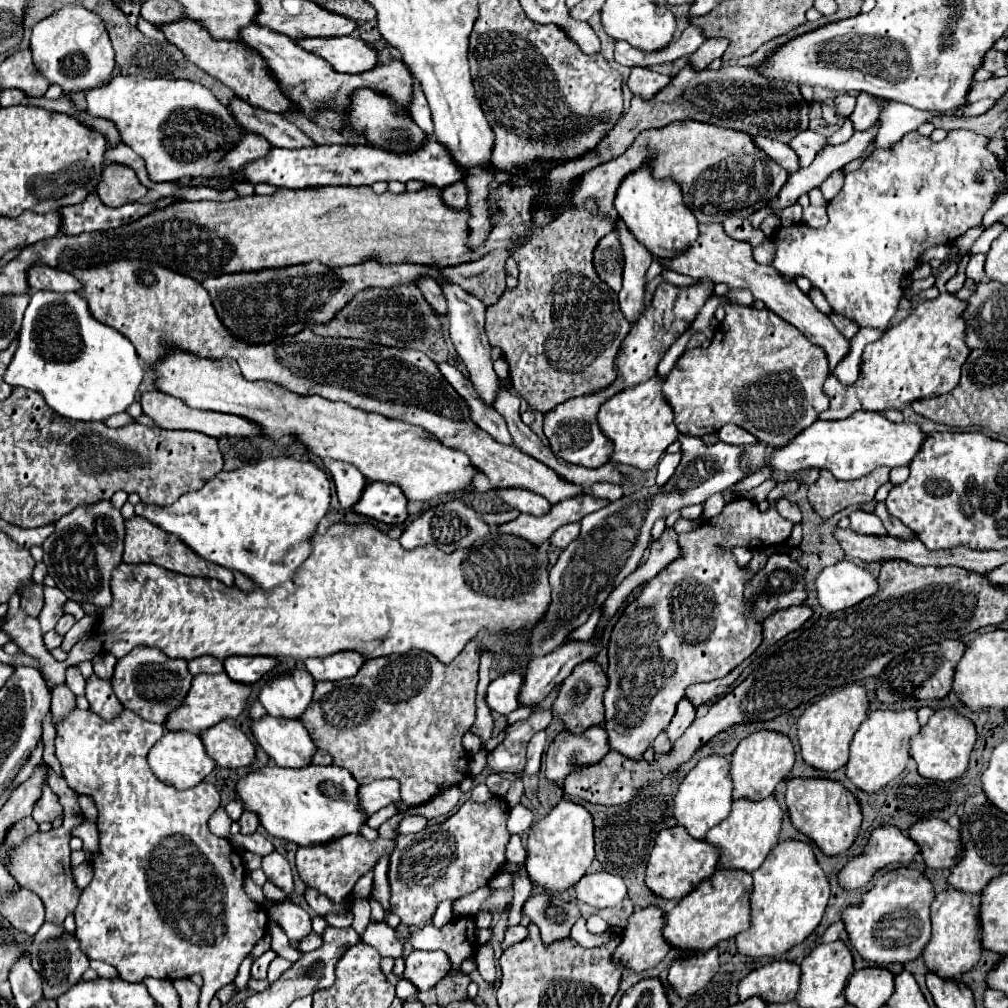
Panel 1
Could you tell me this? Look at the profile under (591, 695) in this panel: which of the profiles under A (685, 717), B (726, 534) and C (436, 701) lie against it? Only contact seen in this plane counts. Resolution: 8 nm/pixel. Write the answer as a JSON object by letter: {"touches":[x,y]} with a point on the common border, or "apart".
{"A":"apart","B":{"touches":[603,698]},"C":"apart"}

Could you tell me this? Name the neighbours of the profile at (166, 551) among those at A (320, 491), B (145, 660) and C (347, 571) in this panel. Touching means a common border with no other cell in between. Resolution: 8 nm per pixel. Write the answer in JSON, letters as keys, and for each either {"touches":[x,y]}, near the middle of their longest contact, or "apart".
{"A":{"touches":[184,543]},"B":"apart","C":{"touches":[180,573]}}

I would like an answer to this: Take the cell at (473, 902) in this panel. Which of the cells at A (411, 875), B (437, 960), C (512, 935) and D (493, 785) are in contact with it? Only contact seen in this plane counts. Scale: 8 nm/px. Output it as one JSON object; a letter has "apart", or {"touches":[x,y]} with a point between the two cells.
{"A":{"touches":[470,892]},"B":"apart","C":"apart","D":"apart"}

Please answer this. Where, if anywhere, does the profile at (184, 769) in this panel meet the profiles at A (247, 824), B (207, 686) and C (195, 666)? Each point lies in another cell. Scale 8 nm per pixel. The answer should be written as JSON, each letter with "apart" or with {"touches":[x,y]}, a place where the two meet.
{"A":"apart","B":{"touches":[182,730]},"C":"apart"}

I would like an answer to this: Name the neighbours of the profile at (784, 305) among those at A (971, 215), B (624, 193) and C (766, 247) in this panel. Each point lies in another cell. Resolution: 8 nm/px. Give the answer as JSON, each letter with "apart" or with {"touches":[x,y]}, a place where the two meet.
{"A":{"touches":[780,274]},"B":{"touches":[683,252]},"C":{"touches":[755,260]}}

